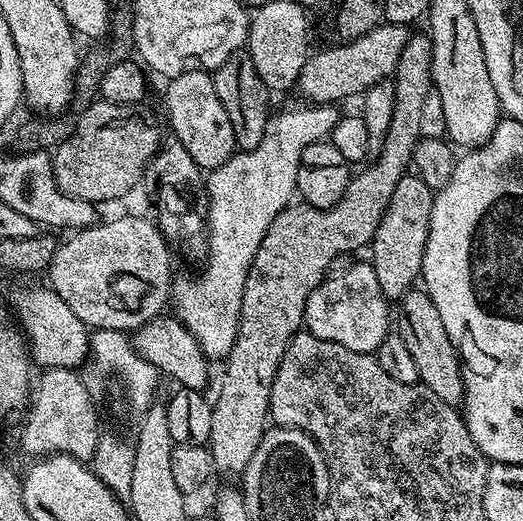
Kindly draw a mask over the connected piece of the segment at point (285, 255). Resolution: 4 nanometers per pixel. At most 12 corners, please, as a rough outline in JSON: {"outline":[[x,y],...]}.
{"outline":[[430,34],[397,61],[389,133],[332,207],[287,206],[249,265],[211,405],[242,476],[309,293],[364,250],[433,94]]}

